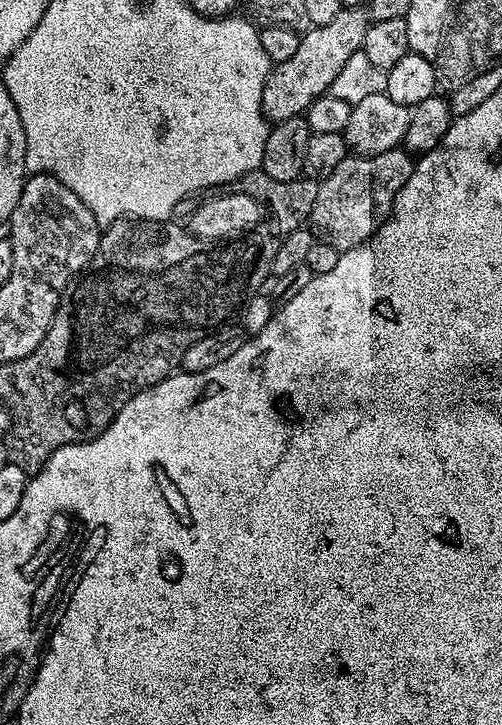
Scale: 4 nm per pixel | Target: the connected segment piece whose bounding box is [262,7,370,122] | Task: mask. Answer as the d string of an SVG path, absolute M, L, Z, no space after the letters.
M344 7L330 22L315 25L303 33L297 52L286 58L286 62L275 65L266 78L262 110L269 121L304 116L308 107L331 89L334 78L342 74L342 66L350 62L355 52L363 49L369 23L370 17L363 7Z

